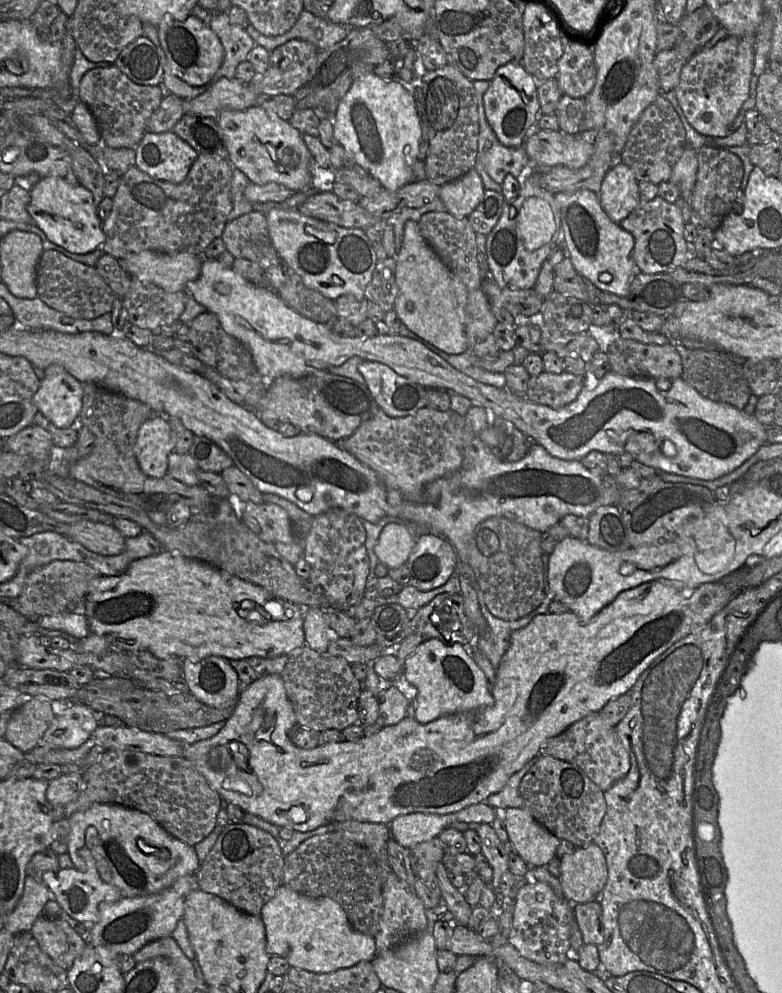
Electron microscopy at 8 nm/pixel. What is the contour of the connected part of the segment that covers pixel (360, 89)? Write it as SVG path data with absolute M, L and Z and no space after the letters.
M368 73L352 83L341 99L333 119L334 136L361 167L376 178L383 188L396 192L409 183L413 165L418 159L421 142L421 118L411 92L397 78Z

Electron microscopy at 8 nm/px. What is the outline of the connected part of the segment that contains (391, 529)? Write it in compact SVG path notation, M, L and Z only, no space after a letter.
M387 524L375 545L374 551L388 569L406 564L415 546L416 536L403 524Z

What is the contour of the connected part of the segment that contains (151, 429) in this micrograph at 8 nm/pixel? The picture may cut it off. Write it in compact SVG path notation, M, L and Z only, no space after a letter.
M156 414L146 420L135 442L135 456L142 472L152 478L166 476L172 451L174 439L167 417Z

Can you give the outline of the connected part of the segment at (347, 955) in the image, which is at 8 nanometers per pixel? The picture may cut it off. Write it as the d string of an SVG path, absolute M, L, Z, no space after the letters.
M282 884L262 907L260 918L265 927L267 953L285 958L291 967L314 973L330 973L361 961L372 961L376 956L374 937L353 928L344 909L332 898L308 897Z

